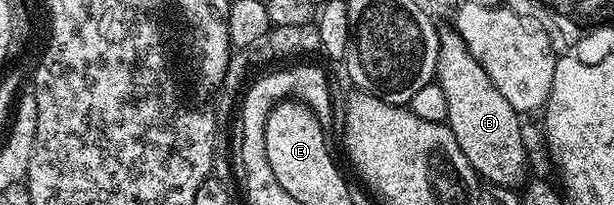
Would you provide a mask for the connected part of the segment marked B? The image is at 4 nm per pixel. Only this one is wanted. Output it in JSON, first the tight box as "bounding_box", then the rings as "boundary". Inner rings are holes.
{"bounding_box":[436,26,526,189],"boundary":[[[450,26],[443,27],[438,33],[436,83],[444,90],[445,123],[450,125],[456,142],[460,142],[464,158],[472,162],[483,181],[490,183],[491,180],[502,188],[517,189],[526,172],[526,144],[522,141],[522,124],[518,121],[521,120],[520,113],[508,106],[508,98],[496,90],[484,66],[472,58],[464,38]]]}

